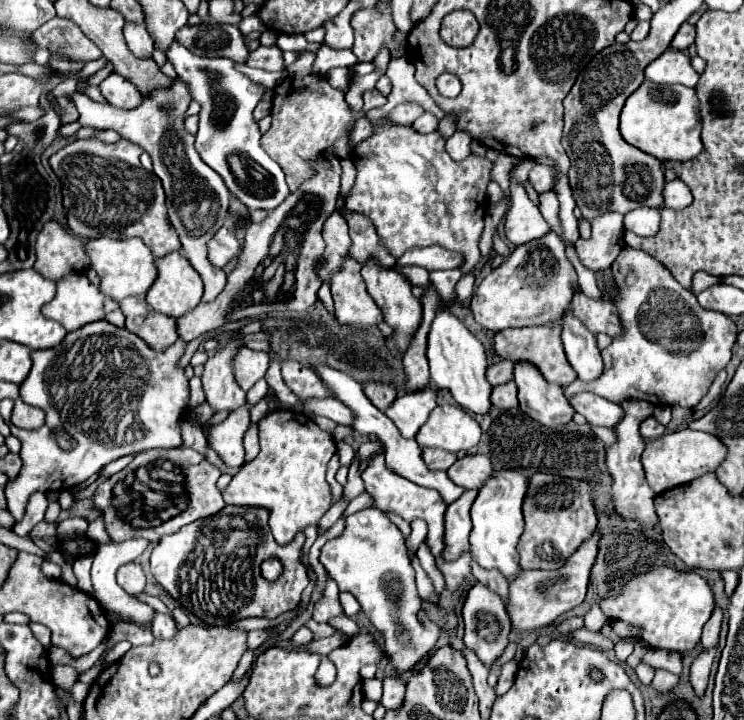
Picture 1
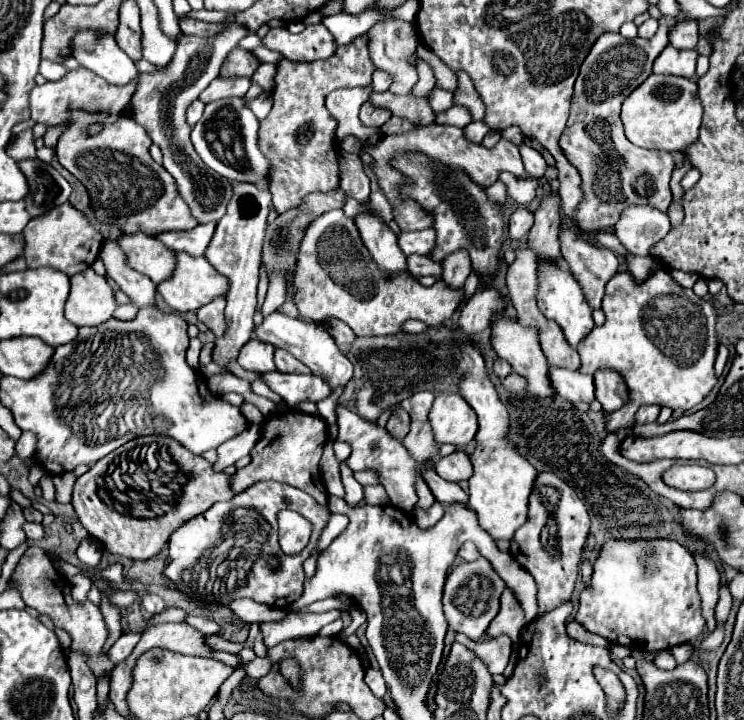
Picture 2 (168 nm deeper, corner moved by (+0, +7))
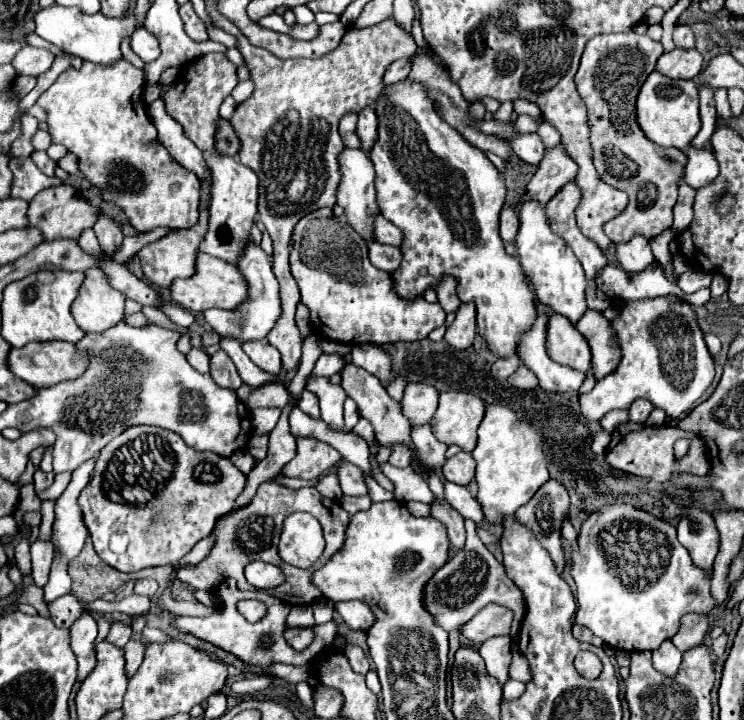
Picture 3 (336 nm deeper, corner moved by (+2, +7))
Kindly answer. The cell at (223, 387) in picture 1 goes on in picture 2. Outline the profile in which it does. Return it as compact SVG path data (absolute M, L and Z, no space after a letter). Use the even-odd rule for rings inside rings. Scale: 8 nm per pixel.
M232 183L232 199L224 217L218 221L214 237L206 247L204 257L210 265L230 279L230 293L226 305L226 323L228 329L224 337L216 339L214 361L226 367L230 361L238 359L238 351L252 339L254 331L254 311L256 311L256 285L258 285L258 265L262 253L262 241L266 231L266 217L272 209L272 199L268 189L258 189L254 183Z

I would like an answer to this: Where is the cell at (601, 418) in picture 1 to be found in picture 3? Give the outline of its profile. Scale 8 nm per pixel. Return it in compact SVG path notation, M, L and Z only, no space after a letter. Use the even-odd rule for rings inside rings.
M538 313L536 325L530 329L528 335L524 335L524 339L520 341L520 349L518 349L518 357L524 361L524 365L528 369L532 369L540 381L540 387L544 391L578 391L580 385L586 381L586 373L570 369L566 365L560 365L556 361L552 361L546 353L546 321L548 315L546 313Z

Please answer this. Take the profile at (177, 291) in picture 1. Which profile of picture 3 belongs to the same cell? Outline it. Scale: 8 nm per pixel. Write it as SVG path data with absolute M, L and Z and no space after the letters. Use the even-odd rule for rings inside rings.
M196 253L196 271L192 277L176 279L170 285L170 301L192 313L202 313L212 307L234 309L240 305L240 301L244 301L244 297L246 297L246 281L240 269L222 259L208 257L206 253Z

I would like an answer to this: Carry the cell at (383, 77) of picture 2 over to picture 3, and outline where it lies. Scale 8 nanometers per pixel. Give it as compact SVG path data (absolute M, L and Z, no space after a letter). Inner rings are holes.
M400 59L400 61L394 61L392 65L388 65L386 73L384 73L384 85L394 85L402 79L406 79L410 73L410 61L408 59Z

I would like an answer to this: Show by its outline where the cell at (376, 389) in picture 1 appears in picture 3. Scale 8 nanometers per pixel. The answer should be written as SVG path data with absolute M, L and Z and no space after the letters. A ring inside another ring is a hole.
M396 443L396 445L388 445L388 449L392 451L390 453L390 459L388 463L394 465L394 467L408 467L410 461L412 461L412 449L404 443Z

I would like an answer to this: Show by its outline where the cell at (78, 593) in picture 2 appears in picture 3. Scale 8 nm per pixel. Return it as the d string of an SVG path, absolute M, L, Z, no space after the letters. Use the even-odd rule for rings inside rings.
M84 611L70 627L70 649L74 651L76 661L78 661L76 681L80 683L96 667L96 645L94 645L96 637L98 637L96 621L88 611Z

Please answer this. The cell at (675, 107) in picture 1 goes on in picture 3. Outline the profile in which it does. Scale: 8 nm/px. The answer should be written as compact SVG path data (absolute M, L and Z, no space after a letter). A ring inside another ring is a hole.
M658 71L650 73L636 99L636 121L642 133L658 147L690 147L692 139L700 131L696 83L692 79L670 79Z

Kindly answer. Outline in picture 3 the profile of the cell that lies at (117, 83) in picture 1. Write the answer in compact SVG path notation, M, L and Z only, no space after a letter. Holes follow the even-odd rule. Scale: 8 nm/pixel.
M60 5L42 9L34 17L34 21L36 21L36 35L50 41L64 53L72 53L84 61L90 61L90 63L96 63L102 67L114 65L116 61L122 59L120 41L126 37L128 31L134 31L138 25L136 15L132 11L128 13L128 17L124 21L118 21L118 19L108 19L102 13L86 15L86 13L80 13L80 9L64 9Z

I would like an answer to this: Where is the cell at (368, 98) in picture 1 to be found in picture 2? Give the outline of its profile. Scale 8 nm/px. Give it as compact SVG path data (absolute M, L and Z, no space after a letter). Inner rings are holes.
M364 103L362 109L360 109L360 121L366 125L366 127L376 127L380 129L388 119L392 117L392 113L388 109L380 109L380 107L374 107L370 103Z

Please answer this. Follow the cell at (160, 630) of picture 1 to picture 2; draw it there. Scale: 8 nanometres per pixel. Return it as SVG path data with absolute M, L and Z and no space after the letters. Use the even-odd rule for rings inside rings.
M144 593L142 599L140 599L142 607L148 611L148 613L160 613L164 609L164 601L162 597L158 597L156 593Z

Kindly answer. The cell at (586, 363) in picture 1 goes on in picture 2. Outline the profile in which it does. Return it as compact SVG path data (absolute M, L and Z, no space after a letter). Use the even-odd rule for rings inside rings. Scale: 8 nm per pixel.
M536 255L536 275L538 275L538 293L536 293L536 299L538 299L538 309L552 321L556 321L568 343L572 347L578 347L578 343L592 331L594 327L594 321L592 321L592 309L576 281L576 277L566 269L566 265L558 259L558 261L550 261L548 257L538 257Z

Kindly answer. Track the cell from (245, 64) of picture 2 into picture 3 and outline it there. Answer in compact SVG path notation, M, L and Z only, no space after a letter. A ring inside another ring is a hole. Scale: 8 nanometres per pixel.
M224 53L204 55L200 61L192 61L182 69L182 87L180 87L180 75L178 75L174 87L164 95L166 111L184 127L186 137L190 137L198 149L208 151L214 147L218 107L224 101L224 97L232 93L236 85L238 85L236 65L230 63Z

